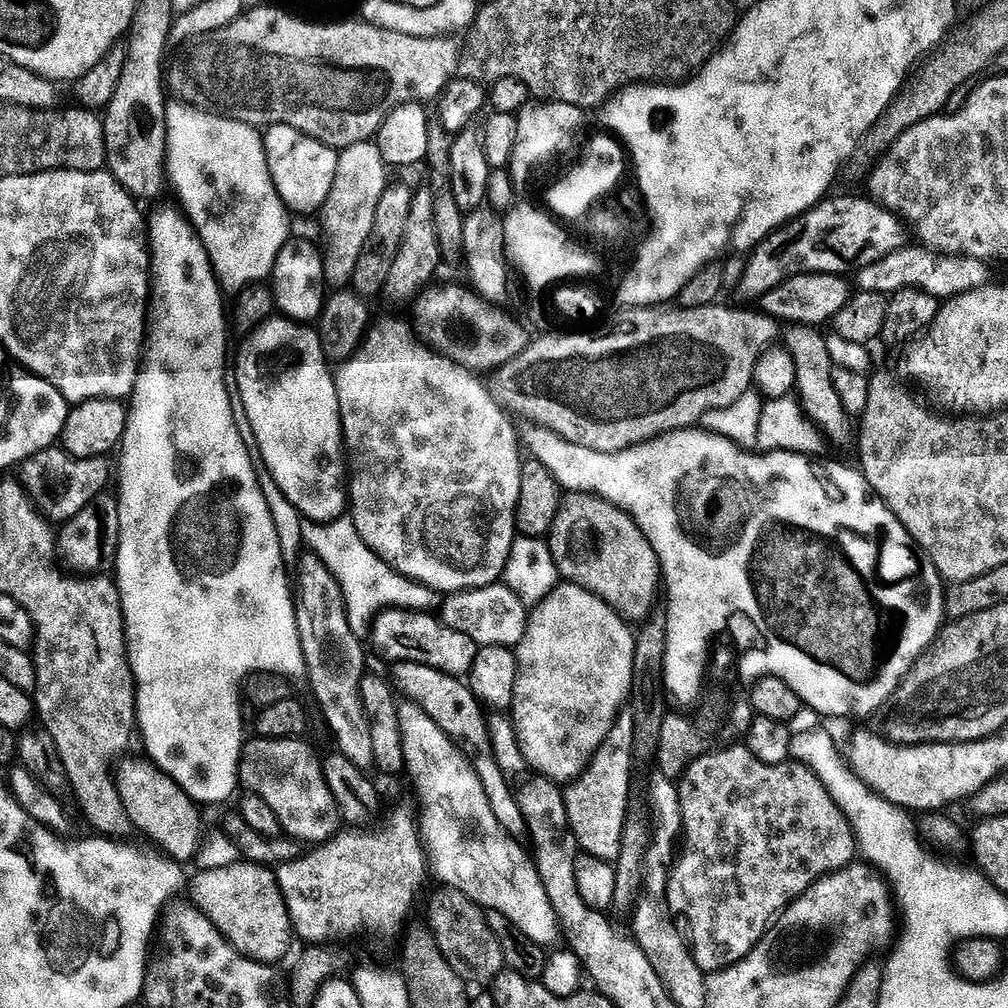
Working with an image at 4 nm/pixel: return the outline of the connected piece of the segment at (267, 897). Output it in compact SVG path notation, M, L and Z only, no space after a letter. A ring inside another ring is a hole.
M241 860L211 871L197 871L189 881L191 903L211 920L224 939L246 957L269 966L281 963L292 944L291 920L275 871Z

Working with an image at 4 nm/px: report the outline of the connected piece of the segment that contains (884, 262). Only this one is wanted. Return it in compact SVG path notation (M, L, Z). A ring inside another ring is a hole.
M905 246L880 259L878 263L859 269L856 274L859 284L857 287L864 292L879 292L887 296L907 287L920 288L936 299L949 300L962 293L982 290L991 283L991 265L985 260L968 255L934 253L922 246L916 248Z

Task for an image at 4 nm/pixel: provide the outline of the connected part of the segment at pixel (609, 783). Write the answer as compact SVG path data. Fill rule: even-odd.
M626 747L612 756L612 776L595 776L585 771L575 782L563 789L566 814L579 851L596 862L615 862L619 858L624 824L628 818L632 792L633 753ZM568 788L568 789L566 789Z

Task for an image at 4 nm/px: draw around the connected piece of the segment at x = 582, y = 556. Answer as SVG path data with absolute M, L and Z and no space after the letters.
M574 492L564 497L565 500L561 504L559 501L555 509L550 535L546 540L548 547L552 549L557 573L565 581L582 586L602 598L625 621L646 619L656 604L656 595L659 592L661 595L662 592L660 559L652 549L652 543L642 534L636 521L610 501L584 492Z

